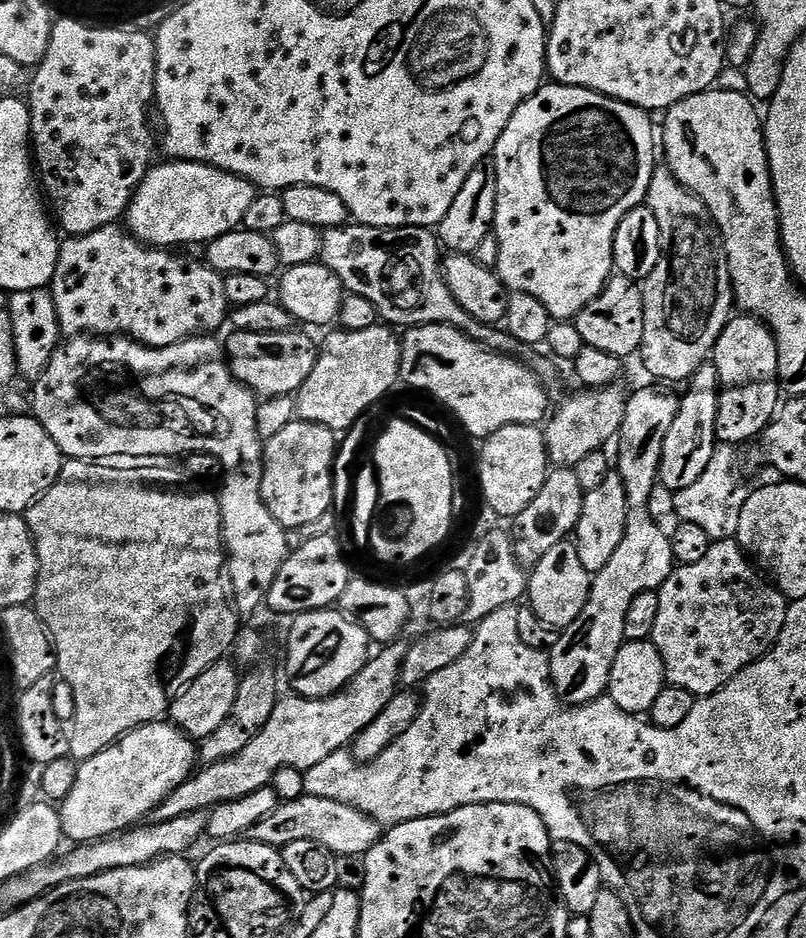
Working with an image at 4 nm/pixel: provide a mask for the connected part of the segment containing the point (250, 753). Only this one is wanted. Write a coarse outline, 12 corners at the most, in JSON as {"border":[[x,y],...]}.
{"border":[[409,645],[381,647],[333,696],[288,694],[229,760],[201,767],[167,818],[309,772],[386,710]]}

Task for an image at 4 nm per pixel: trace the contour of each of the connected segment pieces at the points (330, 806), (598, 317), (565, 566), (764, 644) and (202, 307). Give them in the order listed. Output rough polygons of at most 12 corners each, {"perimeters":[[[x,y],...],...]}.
{"perimeters":[[[330,798],[285,799],[251,839],[316,842],[340,858],[379,841],[374,818]],[[616,274],[574,318],[585,345],[628,358],[644,333],[641,285]],[[575,543],[553,546],[529,575],[528,603],[564,631],[592,599]],[[735,539],[673,568],[651,636],[709,696],[766,656],[790,603]],[[116,224],[60,245],[68,338],[216,334],[224,277]]]}

